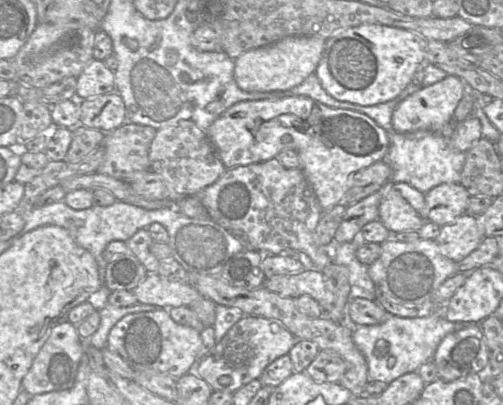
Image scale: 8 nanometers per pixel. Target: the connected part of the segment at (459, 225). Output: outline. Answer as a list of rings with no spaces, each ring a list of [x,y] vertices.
[[[464,213],[454,222],[441,226],[435,241],[442,255],[458,263],[474,251],[483,238],[477,216]]]

